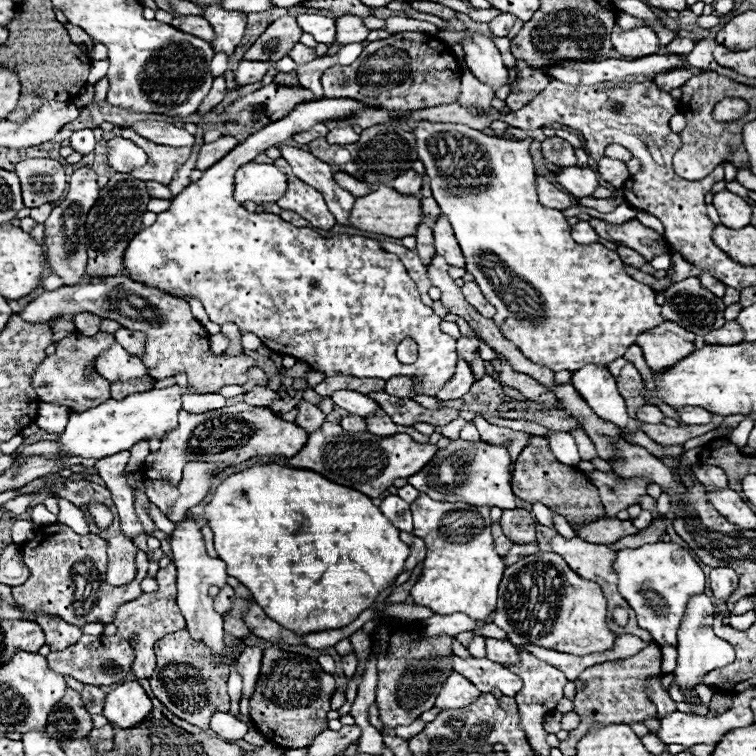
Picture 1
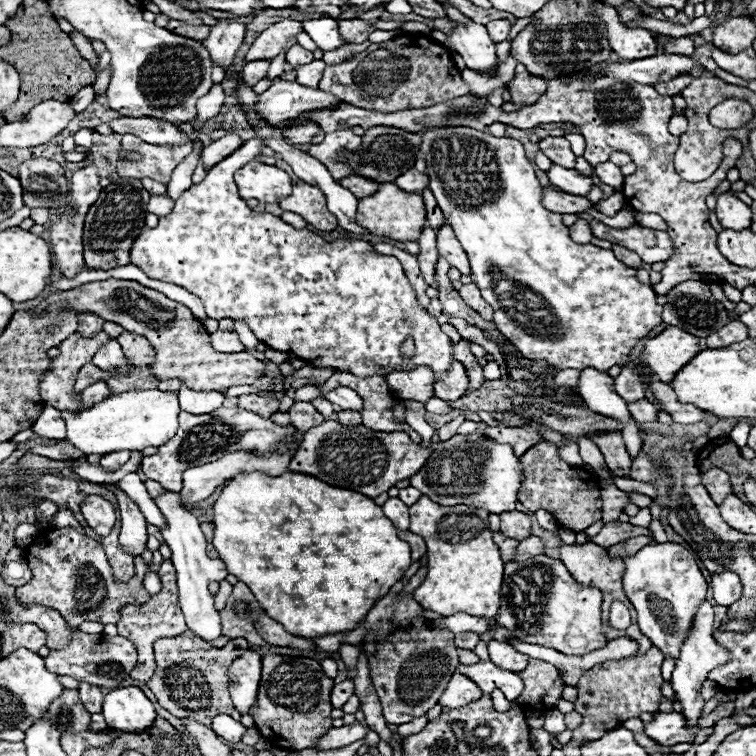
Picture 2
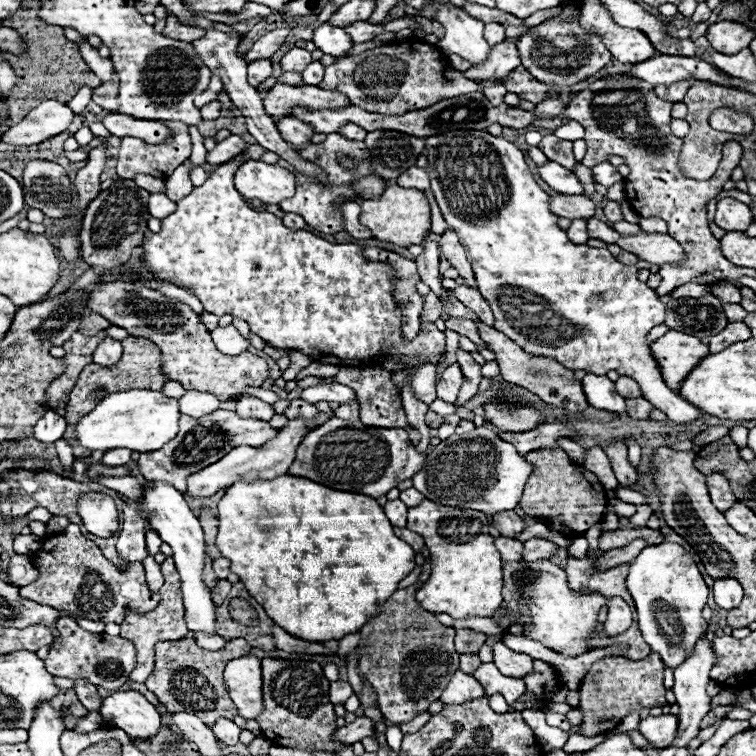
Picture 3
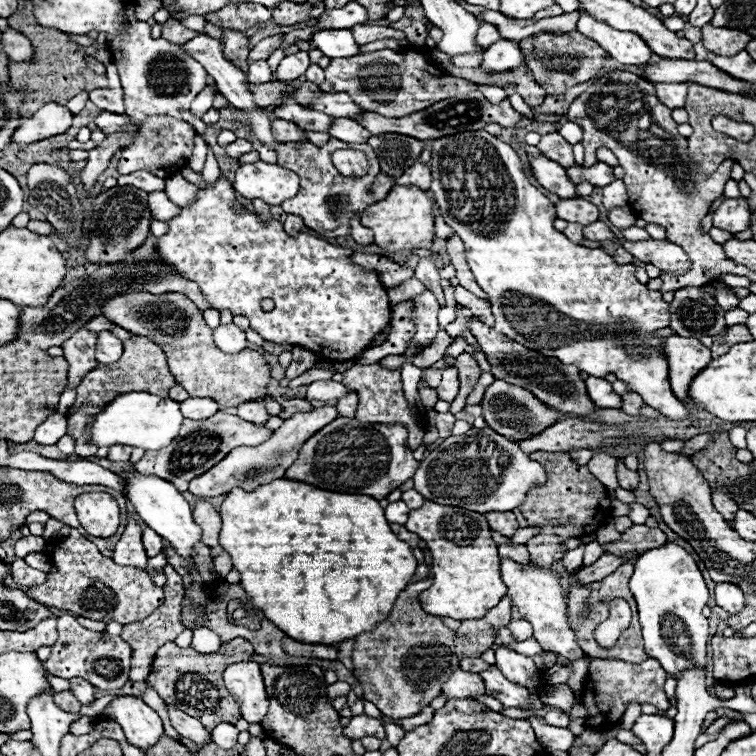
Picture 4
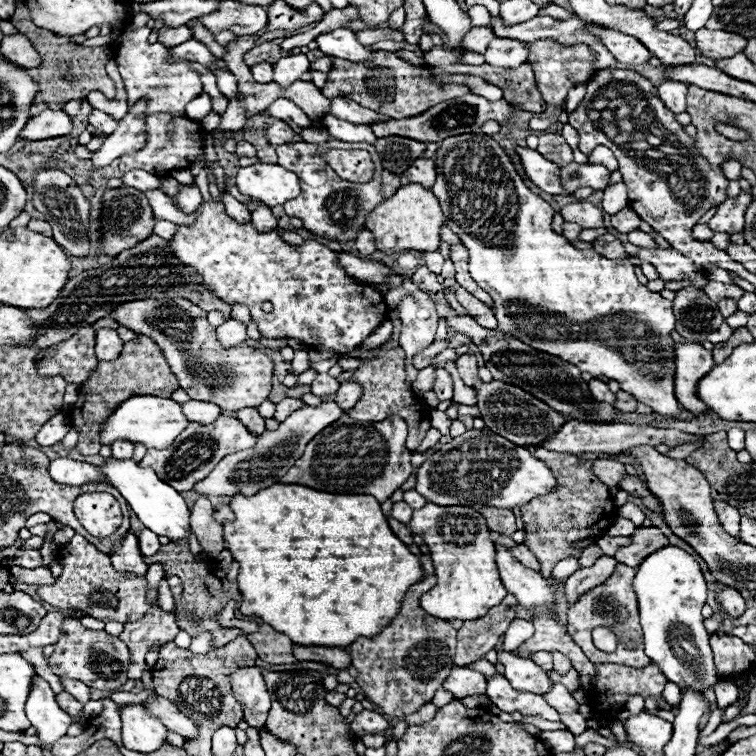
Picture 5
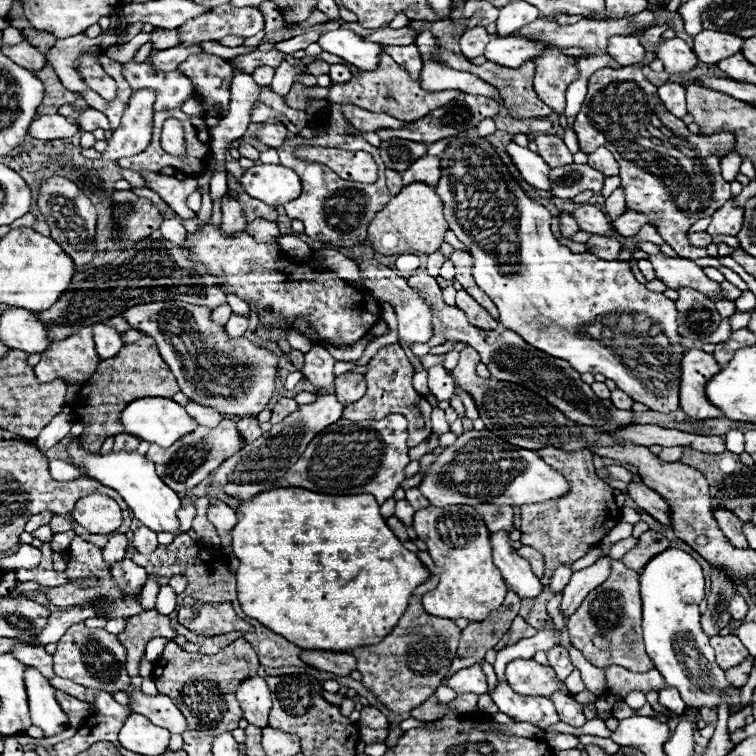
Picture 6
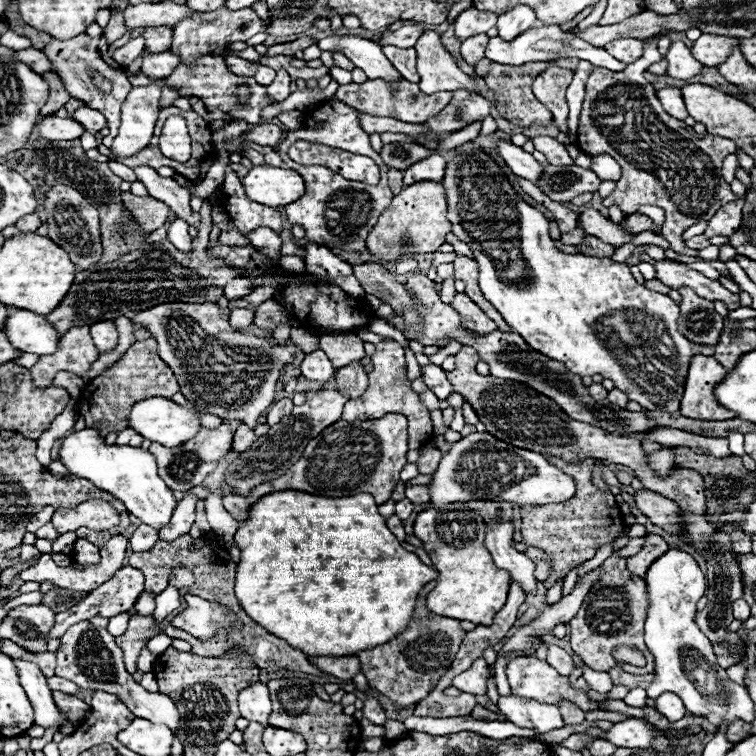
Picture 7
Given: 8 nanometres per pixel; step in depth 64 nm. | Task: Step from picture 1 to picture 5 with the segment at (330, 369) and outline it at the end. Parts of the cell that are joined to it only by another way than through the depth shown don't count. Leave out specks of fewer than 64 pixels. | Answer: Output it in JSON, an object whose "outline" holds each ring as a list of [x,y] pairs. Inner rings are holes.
{"outline":[[[210,200],[208,204],[202,204],[198,208],[198,218],[194,226],[192,228],[180,226],[176,236],[170,240],[170,248],[174,250],[176,258],[192,266],[202,278],[202,284],[216,292],[224,302],[246,304],[252,314],[252,320],[256,320],[258,330],[266,338],[296,338],[316,350],[336,354],[352,352],[384,322],[384,316],[388,312],[384,298],[374,290],[374,286],[360,284],[344,274],[342,266],[336,264],[338,252],[328,250],[316,240],[304,240],[300,248],[288,246],[278,230],[260,234],[252,228],[252,224],[238,224],[230,220],[228,214],[224,212],[222,202]],[[264,302],[272,302],[274,310],[262,312]]]}

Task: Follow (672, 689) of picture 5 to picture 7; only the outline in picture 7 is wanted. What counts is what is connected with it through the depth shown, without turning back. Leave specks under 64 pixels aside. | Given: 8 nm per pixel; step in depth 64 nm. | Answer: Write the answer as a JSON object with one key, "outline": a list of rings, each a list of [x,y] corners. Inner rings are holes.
{"outline":[[[660,694],[660,696],[656,698],[654,708],[656,708],[662,716],[666,716],[670,722],[676,722],[676,720],[684,718],[684,714],[686,714],[684,704],[680,702],[680,698],[678,698],[676,694]]]}

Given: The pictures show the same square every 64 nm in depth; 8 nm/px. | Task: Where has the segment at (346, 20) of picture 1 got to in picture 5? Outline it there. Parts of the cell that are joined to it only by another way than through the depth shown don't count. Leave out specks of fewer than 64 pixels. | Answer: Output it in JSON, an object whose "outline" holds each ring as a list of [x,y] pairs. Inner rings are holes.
{"outline":[[[368,28],[362,32],[356,32],[356,38],[364,44],[376,44],[382,40],[392,40],[392,42],[404,42],[404,34],[400,30],[392,30],[392,28]]]}

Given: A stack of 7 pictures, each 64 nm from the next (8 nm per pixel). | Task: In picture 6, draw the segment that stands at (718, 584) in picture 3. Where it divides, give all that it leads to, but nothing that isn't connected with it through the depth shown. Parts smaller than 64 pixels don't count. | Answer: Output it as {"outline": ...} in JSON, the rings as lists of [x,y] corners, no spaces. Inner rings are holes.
{"outline":[[[736,594],[736,596],[730,600],[730,614],[732,614],[732,618],[734,618],[734,620],[740,620],[740,618],[746,616],[746,612],[748,612],[748,606],[746,606],[744,598]]]}

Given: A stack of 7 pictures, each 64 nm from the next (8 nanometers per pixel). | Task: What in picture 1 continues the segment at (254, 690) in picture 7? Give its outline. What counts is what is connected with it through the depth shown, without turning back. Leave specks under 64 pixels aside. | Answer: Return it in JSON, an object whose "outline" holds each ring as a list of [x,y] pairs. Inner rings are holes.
{"outline":[[[246,648],[238,660],[236,670],[242,676],[242,698],[250,698],[260,674],[260,662],[262,662],[262,650],[260,648]]]}

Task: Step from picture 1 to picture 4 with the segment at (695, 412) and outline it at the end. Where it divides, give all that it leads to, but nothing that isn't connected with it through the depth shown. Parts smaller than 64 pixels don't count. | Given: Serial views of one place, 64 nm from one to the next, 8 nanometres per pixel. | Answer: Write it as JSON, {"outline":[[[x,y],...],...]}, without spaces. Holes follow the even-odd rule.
{"outline":[[[484,130],[440,138],[440,142],[432,142],[430,170],[430,190],[440,206],[440,214],[462,238],[468,266],[478,286],[488,294],[496,316],[494,328],[500,334],[506,334],[530,350],[554,356],[564,364],[574,364],[590,376],[604,378],[606,374],[616,374],[618,380],[626,382],[630,392],[642,396],[646,406],[656,408],[672,420],[690,416],[690,408],[670,390],[668,360],[662,350],[664,338],[654,332],[670,326],[670,304],[662,300],[660,292],[648,290],[636,280],[634,264],[616,264],[604,250],[578,246],[562,232],[554,230],[552,222],[556,212],[552,202],[530,184],[518,154],[508,144]]]}

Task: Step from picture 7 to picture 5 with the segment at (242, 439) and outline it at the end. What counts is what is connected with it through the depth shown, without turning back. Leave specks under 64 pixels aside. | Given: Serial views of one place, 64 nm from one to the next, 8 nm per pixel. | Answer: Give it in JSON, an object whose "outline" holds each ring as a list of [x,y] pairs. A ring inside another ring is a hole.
{"outline":[[[240,410],[236,418],[256,436],[264,432],[264,418],[258,414],[258,410]]]}

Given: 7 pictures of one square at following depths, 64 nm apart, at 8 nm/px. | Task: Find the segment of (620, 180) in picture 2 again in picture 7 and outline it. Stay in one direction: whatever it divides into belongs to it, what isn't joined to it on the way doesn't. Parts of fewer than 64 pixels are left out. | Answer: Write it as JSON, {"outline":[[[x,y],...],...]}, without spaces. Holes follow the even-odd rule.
{"outline":[[[576,164],[572,166],[544,166],[542,178],[538,182],[538,188],[548,194],[554,202],[570,202],[574,196],[584,192],[596,192],[600,186],[600,178],[584,170]]]}

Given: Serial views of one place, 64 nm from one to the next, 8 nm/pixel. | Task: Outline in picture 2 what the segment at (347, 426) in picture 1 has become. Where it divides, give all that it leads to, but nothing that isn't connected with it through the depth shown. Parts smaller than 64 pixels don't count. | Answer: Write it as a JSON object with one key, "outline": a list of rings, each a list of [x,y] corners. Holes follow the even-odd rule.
{"outline":[[[342,410],[342,412],[338,412],[338,420],[344,426],[360,426],[362,424],[360,412],[356,412],[356,410]]]}

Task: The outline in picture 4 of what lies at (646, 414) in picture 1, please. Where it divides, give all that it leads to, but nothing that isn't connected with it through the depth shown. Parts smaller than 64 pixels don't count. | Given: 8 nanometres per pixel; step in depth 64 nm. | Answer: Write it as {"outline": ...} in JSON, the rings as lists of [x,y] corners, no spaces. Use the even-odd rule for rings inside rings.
{"outline":[[[626,392],[622,394],[622,410],[626,414],[632,414],[632,416],[640,416],[640,408],[644,406],[642,398],[638,394],[632,394],[632,392]]]}

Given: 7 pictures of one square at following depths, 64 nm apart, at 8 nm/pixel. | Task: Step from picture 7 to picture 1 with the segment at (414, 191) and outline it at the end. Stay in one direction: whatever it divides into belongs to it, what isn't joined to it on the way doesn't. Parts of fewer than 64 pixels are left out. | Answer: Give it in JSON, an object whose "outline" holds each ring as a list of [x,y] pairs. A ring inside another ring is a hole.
{"outline":[[[390,184],[388,186],[378,186],[378,190],[370,192],[368,196],[356,198],[352,214],[350,214],[350,222],[358,230],[366,230],[366,232],[374,232],[374,234],[384,234],[384,236],[392,236],[392,238],[414,236],[418,226],[420,226],[420,222],[422,222],[420,198],[408,196],[408,194],[400,194]]]}

